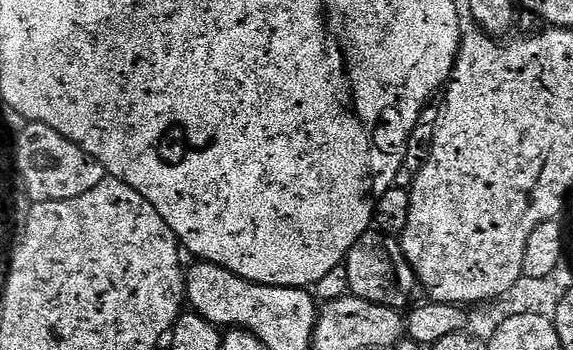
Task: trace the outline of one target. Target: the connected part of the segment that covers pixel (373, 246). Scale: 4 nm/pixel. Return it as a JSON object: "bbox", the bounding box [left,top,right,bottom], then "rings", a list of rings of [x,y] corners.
{"bbox":[343,230,423,310],"rings":[[[370,230],[364,236],[359,238],[359,242],[355,242],[355,246],[349,251],[349,257],[345,260],[343,265],[343,273],[349,279],[348,291],[352,295],[363,298],[372,304],[382,304],[388,308],[395,308],[398,310],[405,310],[405,307],[416,298],[417,295],[422,295],[423,289],[420,280],[417,279],[416,273],[413,272],[413,267],[409,262],[403,250],[401,249],[400,239],[389,236],[384,236],[378,230]]]}

